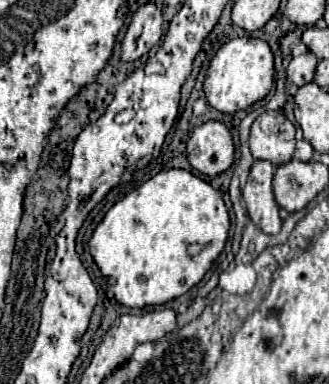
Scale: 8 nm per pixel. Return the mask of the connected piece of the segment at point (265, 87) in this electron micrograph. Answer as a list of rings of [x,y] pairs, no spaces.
[[[236,37],[224,43],[212,57],[204,81],[204,93],[206,101],[214,109],[222,113],[236,113],[264,99],[270,93],[272,85],[274,85],[274,57],[268,43],[252,37]]]

